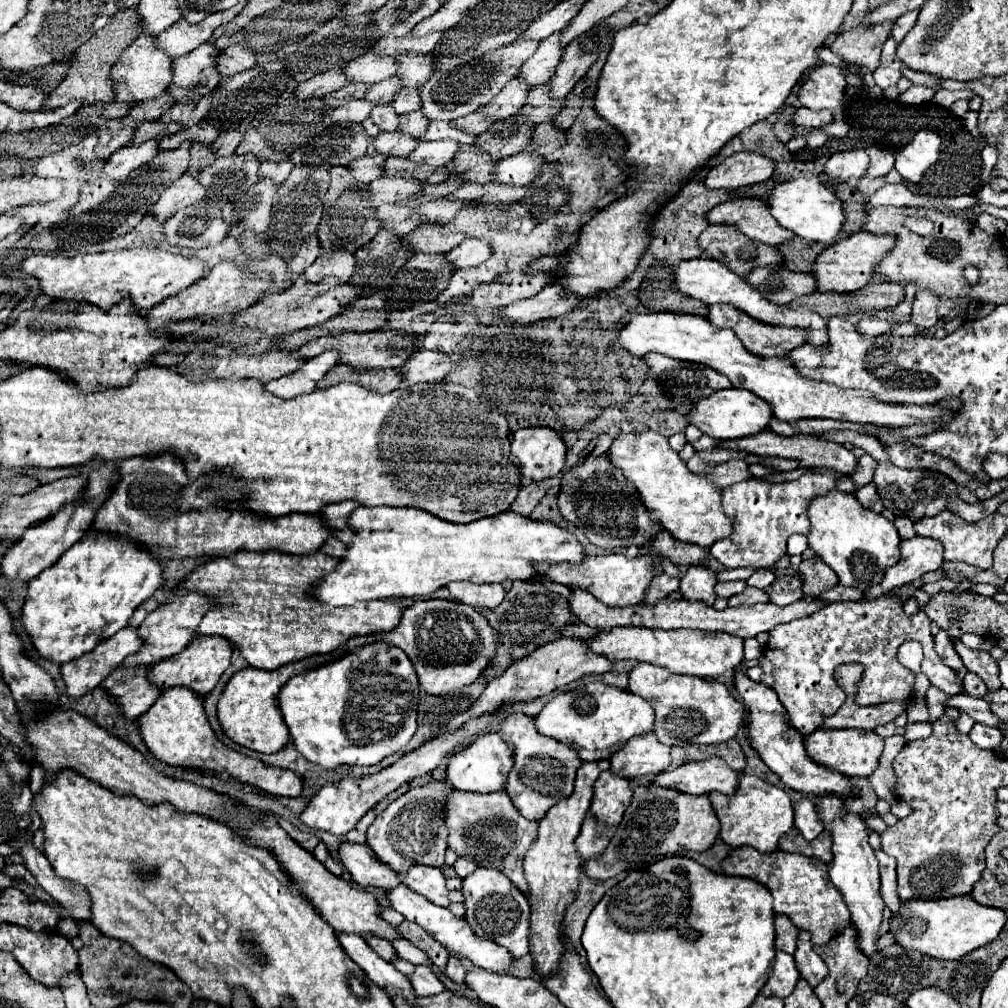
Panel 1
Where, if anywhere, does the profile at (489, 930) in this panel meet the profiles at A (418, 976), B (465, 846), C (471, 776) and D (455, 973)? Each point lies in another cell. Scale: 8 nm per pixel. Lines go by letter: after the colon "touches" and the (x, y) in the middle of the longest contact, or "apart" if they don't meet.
A: apart
B: touches (506, 876)
C: apart
D: apart

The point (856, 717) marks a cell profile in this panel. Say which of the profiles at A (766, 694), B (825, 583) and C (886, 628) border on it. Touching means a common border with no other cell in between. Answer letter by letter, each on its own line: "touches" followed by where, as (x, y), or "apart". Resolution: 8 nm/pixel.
A: apart
B: apart
C: touches (880, 704)

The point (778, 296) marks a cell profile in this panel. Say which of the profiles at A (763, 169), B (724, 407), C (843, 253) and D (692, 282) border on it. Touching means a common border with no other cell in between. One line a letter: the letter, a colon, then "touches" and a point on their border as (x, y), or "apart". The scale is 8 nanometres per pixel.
A: apart
B: apart
C: touches (815, 280)
D: touches (762, 295)

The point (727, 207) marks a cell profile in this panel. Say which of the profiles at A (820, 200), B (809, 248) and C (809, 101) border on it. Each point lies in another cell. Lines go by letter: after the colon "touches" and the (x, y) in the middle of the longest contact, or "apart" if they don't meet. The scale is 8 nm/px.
A: touches (775, 220)
B: touches (786, 241)
C: apart

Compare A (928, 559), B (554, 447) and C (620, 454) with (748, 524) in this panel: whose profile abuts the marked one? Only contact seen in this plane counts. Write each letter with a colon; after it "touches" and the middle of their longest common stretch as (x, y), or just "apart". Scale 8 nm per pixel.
A: apart
B: apart
C: touches (728, 516)

